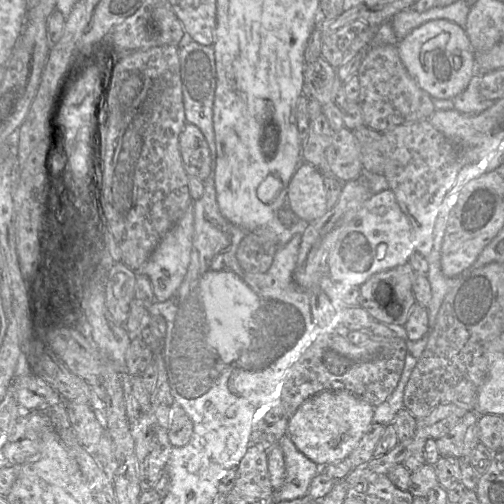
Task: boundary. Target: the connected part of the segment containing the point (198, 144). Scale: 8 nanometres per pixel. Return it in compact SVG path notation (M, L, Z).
M186 122L179 135L179 148L188 176L204 182L211 173L212 160L207 141L200 129Z

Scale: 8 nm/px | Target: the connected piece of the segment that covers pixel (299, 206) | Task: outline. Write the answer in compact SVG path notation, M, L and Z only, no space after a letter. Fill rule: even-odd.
M309 163L295 171L287 194L287 205L300 219L311 223L327 211L327 192L324 177Z

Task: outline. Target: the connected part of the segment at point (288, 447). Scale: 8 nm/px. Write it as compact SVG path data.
M286 434L279 439L278 444L284 456L285 479L282 486L273 492L274 502L306 496L320 467L306 457Z

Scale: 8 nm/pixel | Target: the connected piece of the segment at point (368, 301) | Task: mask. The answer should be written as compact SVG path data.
M408 262L374 273L357 286L359 305L373 319L401 326L415 302L413 278L414 270Z

